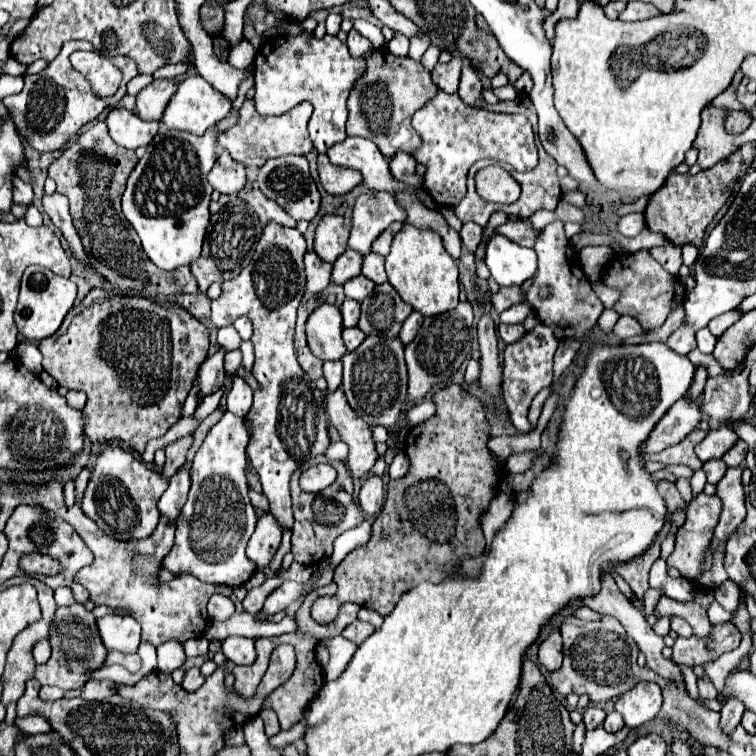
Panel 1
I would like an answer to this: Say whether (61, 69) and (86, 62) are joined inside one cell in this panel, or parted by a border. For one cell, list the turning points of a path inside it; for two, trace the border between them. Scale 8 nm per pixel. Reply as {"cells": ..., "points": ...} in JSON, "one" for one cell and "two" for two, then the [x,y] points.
{"cells":"two","points":[[90,51],[76,51],[70,57],[72,67],[76,71],[79,71],[80,75],[83,75],[84,79],[87,79],[88,82]]}

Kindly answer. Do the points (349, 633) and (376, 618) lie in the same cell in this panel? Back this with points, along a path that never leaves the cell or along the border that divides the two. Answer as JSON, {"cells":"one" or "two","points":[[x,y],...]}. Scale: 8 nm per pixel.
{"cells":"two","points":[[358,619],[362,620],[362,622],[368,622],[368,624],[372,624],[376,629]]}

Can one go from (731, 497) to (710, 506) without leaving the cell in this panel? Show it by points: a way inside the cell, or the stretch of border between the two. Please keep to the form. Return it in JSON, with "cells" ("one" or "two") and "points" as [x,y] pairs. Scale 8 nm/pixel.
{"cells":"two","points":[[702,573],[701,564],[704,553],[711,543],[713,532],[715,526],[719,523],[722,510],[721,499],[716,495]]}

